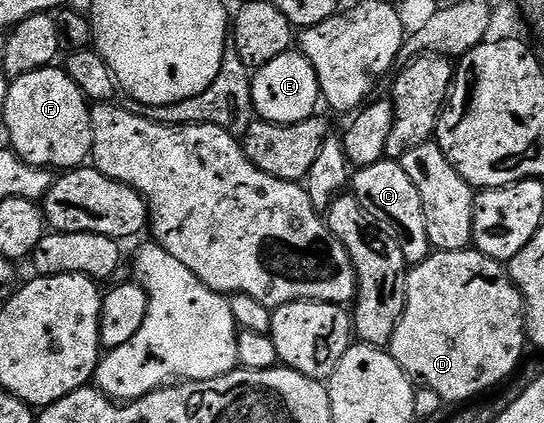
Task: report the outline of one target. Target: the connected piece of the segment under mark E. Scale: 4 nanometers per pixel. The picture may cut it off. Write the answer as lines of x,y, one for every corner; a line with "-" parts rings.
289,51
278,55
278,59
270,59
261,69
255,70
251,78
252,85
252,107
255,116
262,121
273,121
275,125
289,125
290,123
302,123
310,119
317,112
316,104
321,104
320,84
318,75
312,64
304,58
299,51

